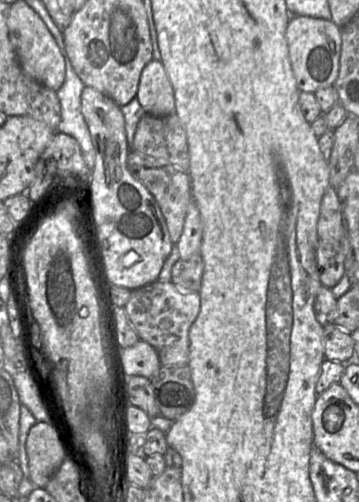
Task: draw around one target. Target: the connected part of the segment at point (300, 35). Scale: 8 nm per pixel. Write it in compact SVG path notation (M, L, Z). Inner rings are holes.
M291 16L286 39L290 64L299 91L315 93L318 89L334 85L338 73L341 54L341 28L332 20L309 16Z

